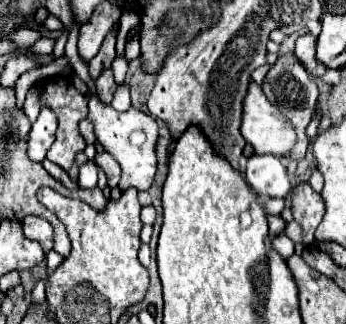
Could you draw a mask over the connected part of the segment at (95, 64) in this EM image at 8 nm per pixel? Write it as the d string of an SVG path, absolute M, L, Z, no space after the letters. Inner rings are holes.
M110 29L110 33L106 35L98 55L94 59L90 59L90 63L88 63L92 79L96 79L104 69L110 69L110 63L114 57L116 57L116 29Z

